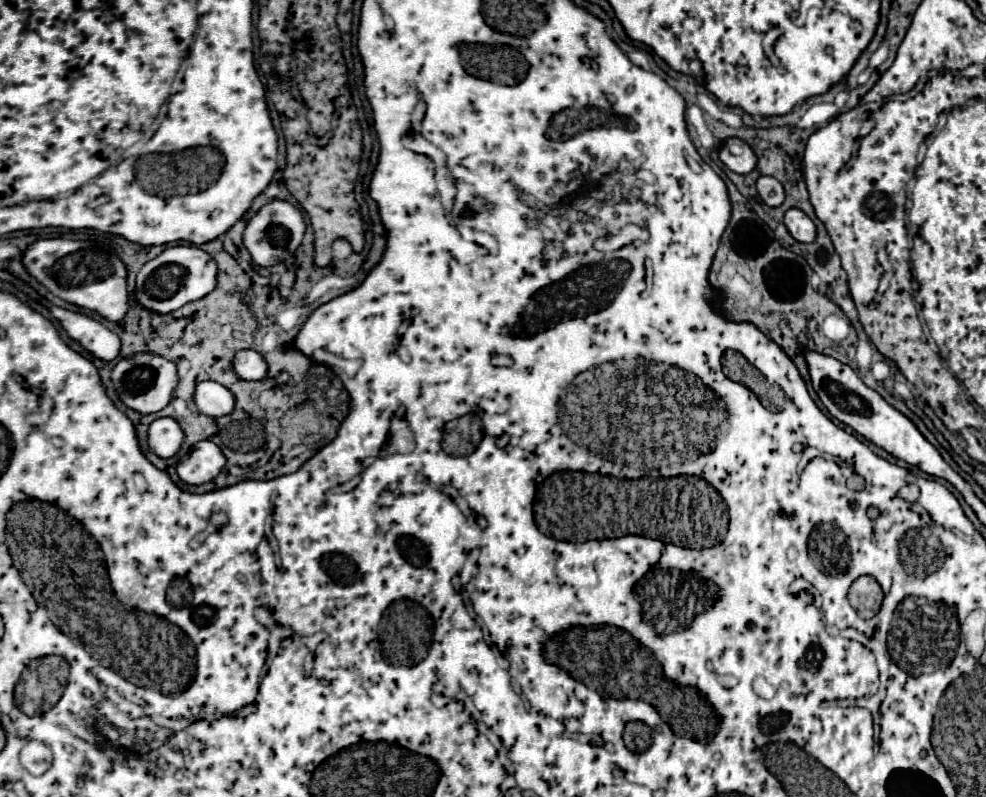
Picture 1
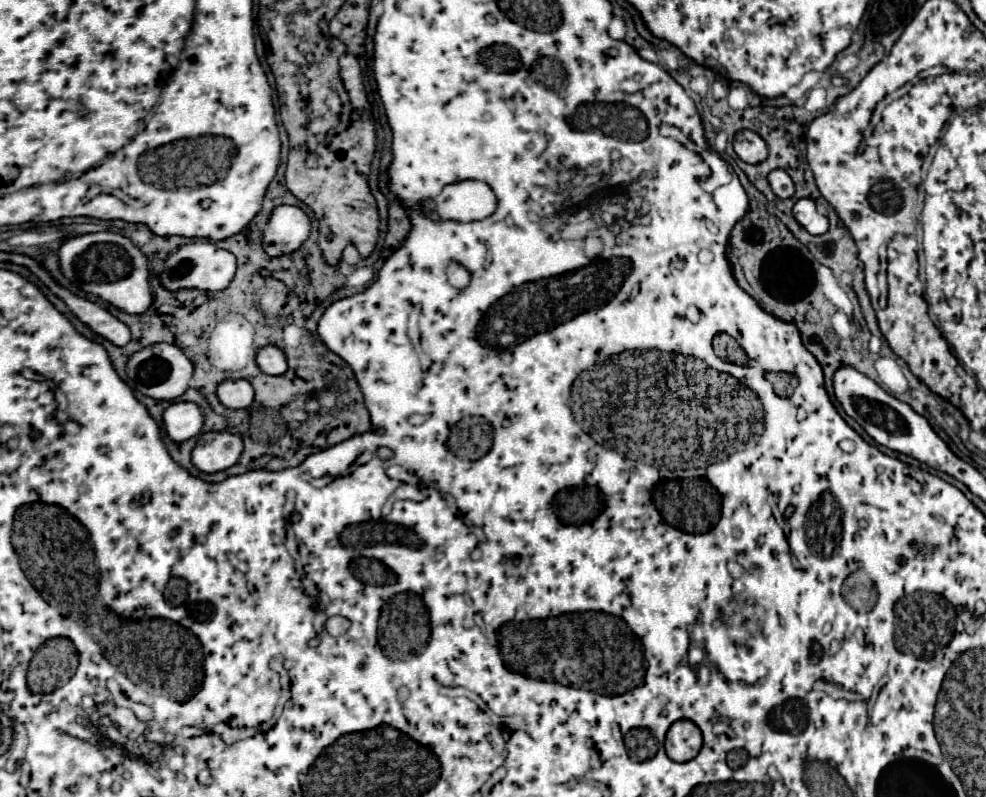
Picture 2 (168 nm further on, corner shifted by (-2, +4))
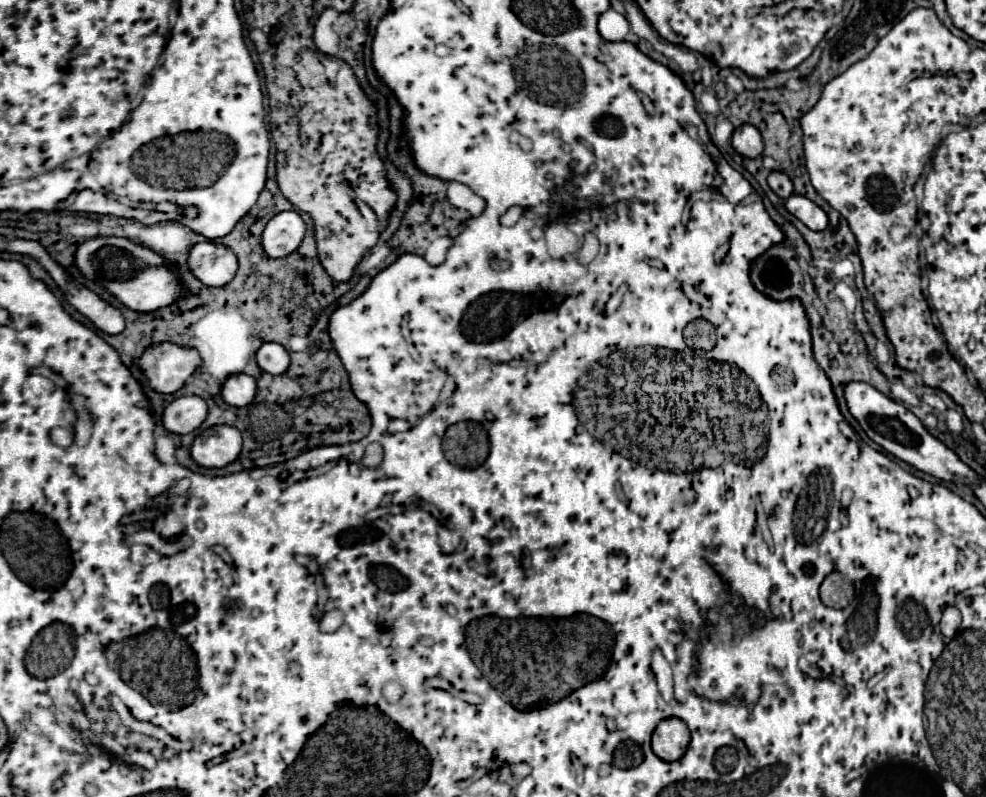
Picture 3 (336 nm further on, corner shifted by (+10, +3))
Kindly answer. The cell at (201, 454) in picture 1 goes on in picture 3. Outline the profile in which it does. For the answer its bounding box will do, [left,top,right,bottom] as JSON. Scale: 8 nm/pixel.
[192,425,242,467]

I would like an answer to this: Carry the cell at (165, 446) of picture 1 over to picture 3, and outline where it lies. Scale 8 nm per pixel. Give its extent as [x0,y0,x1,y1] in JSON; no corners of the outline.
[164,395,208,433]

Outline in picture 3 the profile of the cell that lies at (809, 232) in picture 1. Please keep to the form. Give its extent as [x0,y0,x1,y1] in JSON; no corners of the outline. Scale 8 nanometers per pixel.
[786,195,828,231]

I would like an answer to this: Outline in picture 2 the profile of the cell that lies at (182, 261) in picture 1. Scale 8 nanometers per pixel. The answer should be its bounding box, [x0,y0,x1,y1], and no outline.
[158,242,236,292]

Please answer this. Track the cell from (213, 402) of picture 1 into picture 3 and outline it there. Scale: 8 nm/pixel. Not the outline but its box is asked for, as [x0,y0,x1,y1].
[222,373,256,407]

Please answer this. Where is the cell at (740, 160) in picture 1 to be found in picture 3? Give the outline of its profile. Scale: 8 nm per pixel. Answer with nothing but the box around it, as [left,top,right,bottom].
[732,125,764,157]

